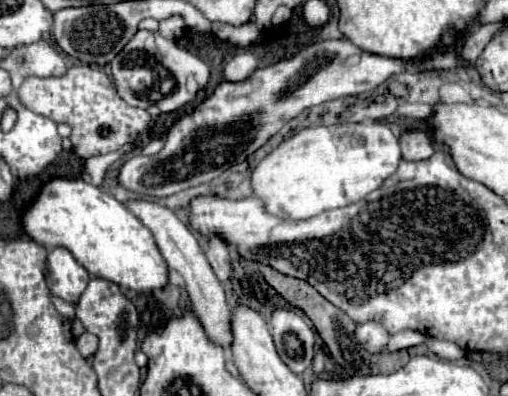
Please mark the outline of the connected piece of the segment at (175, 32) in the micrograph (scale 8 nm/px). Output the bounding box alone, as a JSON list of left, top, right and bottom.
[158,17,184,41]

